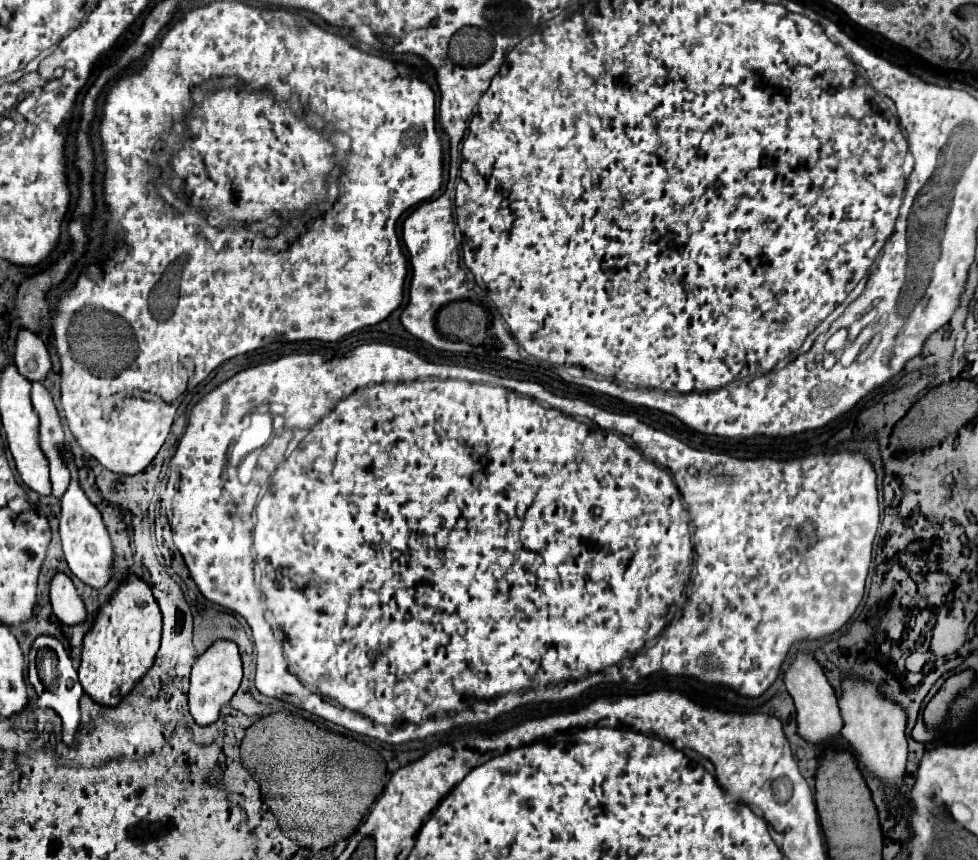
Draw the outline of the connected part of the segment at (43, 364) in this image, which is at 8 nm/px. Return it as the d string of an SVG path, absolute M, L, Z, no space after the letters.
M21 330L17 336L17 352L15 352L15 366L21 376L29 382L43 382L51 372L51 358L43 344L43 340L29 332Z

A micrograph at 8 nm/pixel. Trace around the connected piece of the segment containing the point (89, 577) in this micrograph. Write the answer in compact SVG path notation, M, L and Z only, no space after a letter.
M71 454L65 456L73 474L73 480L67 488L67 492L61 496L61 518L59 518L59 532L61 532L61 540L63 540L63 552L65 552L65 560L71 568L71 572L87 586L91 588L103 588L111 582L113 578L113 558L115 558L115 550L113 550L113 542L111 536L107 532L107 526L99 514L99 510L87 500L87 496L83 494L83 490L77 484L77 468L71 460Z

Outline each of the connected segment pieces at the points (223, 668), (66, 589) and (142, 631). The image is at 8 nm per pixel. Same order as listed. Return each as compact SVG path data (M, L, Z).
M217 640L211 648L207 648L195 660L193 670L191 670L191 688L189 688L187 700L189 700L189 714L193 716L193 720L199 726L209 726L209 724L217 722L221 708L225 704L229 704L233 694L237 692L237 688L241 684L241 678L243 678L241 656L239 656L239 650L233 642Z
M63 572L55 574L51 580L51 606L55 616L67 624L77 626L83 624L87 618L87 608L69 576Z
M131 576L115 590L111 602L103 606L89 634L83 640L79 682L87 696L101 706L119 706L141 676L153 666L161 640L161 612L151 588Z

